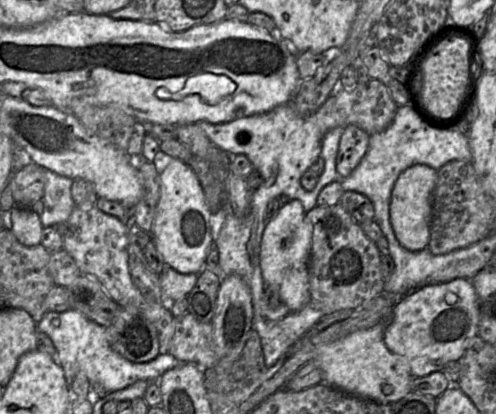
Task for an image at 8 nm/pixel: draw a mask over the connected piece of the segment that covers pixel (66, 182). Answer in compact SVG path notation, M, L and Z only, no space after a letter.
M43 170L45 187L42 202L43 213L39 216L43 227L57 226L70 217L75 204L71 196L73 179Z

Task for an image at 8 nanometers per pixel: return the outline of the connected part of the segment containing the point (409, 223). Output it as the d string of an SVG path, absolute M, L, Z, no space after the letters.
M416 164L405 169L397 178L390 199L390 222L399 243L409 251L427 248L430 237L432 195L437 183L437 170Z

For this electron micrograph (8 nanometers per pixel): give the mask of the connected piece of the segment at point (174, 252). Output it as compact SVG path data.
M171 158L166 164L161 161L160 197L156 206L151 233L157 251L166 266L181 274L199 274L205 267L212 239L211 211L208 207L201 184L191 167L177 158Z

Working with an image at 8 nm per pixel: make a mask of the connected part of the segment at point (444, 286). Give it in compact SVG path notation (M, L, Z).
M469 279L424 285L404 295L394 306L384 327L384 342L392 353L406 360L414 378L427 376L443 370L451 361L460 360L471 339L478 335L479 312L480 301Z

